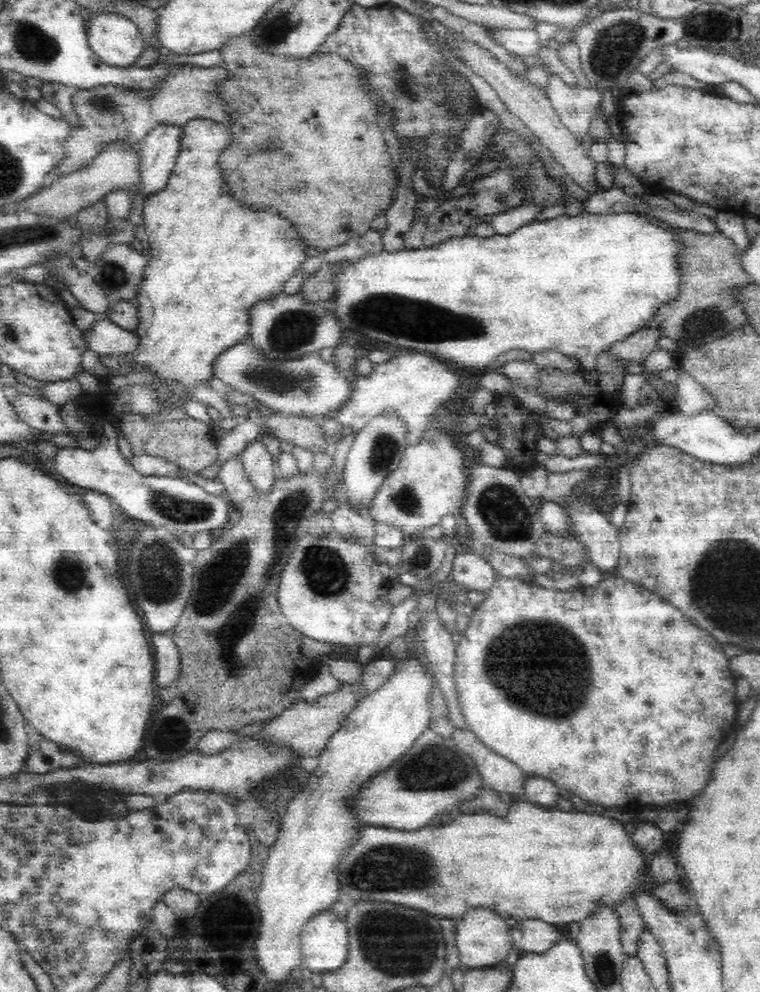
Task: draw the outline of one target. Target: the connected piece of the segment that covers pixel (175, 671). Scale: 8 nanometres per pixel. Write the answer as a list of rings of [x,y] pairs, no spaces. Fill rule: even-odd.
[[[166,633],[152,634],[152,644],[156,660],[155,678],[162,690],[177,686],[181,675],[182,662],[180,662],[180,652],[178,645],[173,638]]]

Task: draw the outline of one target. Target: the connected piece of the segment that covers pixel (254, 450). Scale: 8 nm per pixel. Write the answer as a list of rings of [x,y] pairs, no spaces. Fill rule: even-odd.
[[[260,436],[252,438],[252,440],[248,440],[244,444],[244,450],[241,450],[239,459],[251,481],[262,493],[268,492],[272,486],[277,469],[266,444],[262,443]]]

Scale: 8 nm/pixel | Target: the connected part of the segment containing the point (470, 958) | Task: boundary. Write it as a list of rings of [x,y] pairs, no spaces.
[[[478,908],[474,912],[466,912],[466,916],[456,922],[456,934],[454,934],[459,966],[464,970],[479,969],[492,967],[504,961],[510,949],[515,947],[511,935],[511,924],[508,920],[492,914],[490,910]]]

